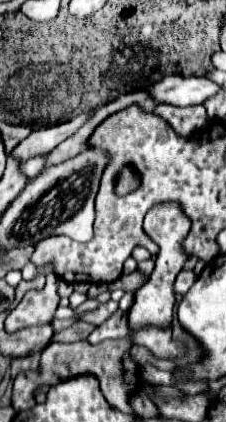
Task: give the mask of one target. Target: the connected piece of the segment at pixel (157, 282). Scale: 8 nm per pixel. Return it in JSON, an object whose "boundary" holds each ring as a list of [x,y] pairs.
{"boundary":[[[158,204],[146,214],[144,230],[148,232],[148,236],[154,242],[158,242],[160,254],[156,256],[156,268],[154,268],[150,282],[146,282],[134,296],[134,304],[128,310],[128,326],[130,326],[130,330],[142,330],[146,326],[172,328],[172,314],[176,308],[174,280],[186,262],[186,256],[184,256],[180,244],[190,230],[190,220],[184,216],[184,212],[178,208],[178,204]]]}

